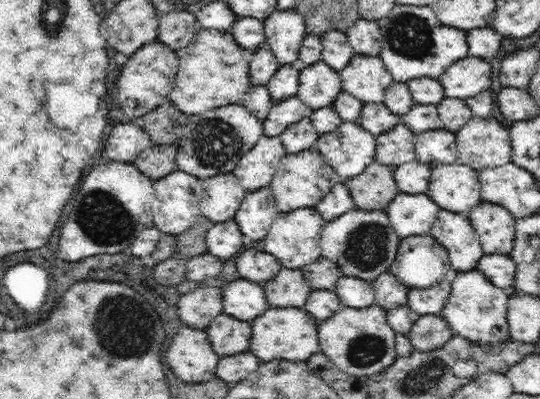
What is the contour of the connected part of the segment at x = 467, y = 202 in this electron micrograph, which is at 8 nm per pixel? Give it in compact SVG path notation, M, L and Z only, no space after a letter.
M459 162L438 166L430 171L426 194L441 209L470 211L482 201L478 171Z

